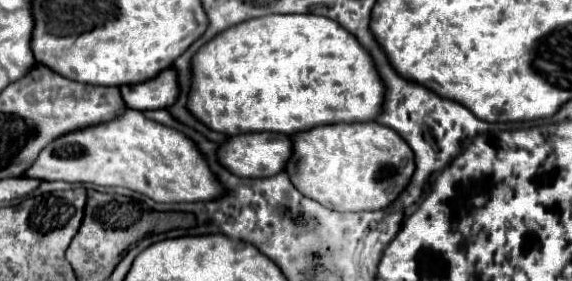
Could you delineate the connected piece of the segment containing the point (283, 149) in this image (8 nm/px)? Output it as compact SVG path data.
M249 133L229 137L219 149L219 161L239 177L271 177L285 171L293 157L293 137L273 133Z

